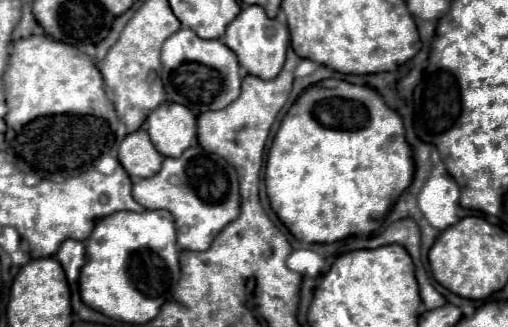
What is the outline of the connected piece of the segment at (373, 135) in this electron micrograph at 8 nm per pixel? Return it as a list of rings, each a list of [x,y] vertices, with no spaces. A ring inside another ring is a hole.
[[[338,79],[323,80],[299,95],[281,121],[265,169],[265,185],[273,211],[287,229],[305,243],[335,243],[349,235],[377,231],[383,213],[387,213],[411,185],[411,179],[413,155],[405,141],[401,117],[383,103],[375,89]]]

